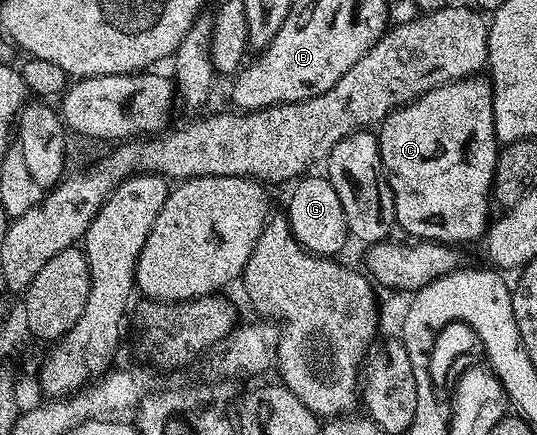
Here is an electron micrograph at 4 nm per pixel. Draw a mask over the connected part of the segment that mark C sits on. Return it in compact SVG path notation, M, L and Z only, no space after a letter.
M485 76L472 78L460 78L454 82L443 84L439 88L431 88L423 96L414 98L406 106L401 106L391 113L379 124L377 143L381 153L381 169L385 172L385 178L395 200L395 212L397 213L396 225L406 230L408 237L413 240L428 240L430 242L444 242L446 244L458 244L457 242L473 242L482 237L491 225L489 218L489 206L491 207L491 195L493 193L493 177L497 167L497 155L499 143L495 132L495 112L493 111L493 83Z

